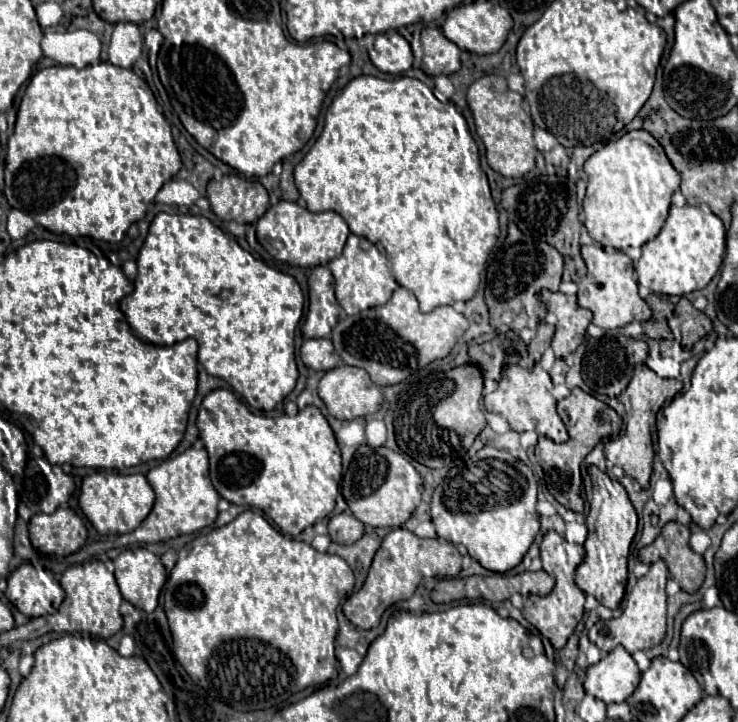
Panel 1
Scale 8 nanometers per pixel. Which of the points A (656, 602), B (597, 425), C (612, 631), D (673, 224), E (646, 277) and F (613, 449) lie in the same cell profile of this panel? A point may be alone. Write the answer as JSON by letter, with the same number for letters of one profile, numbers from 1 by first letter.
{"A":1,"B":2,"C":1,"D":3,"E":3,"F":4}

